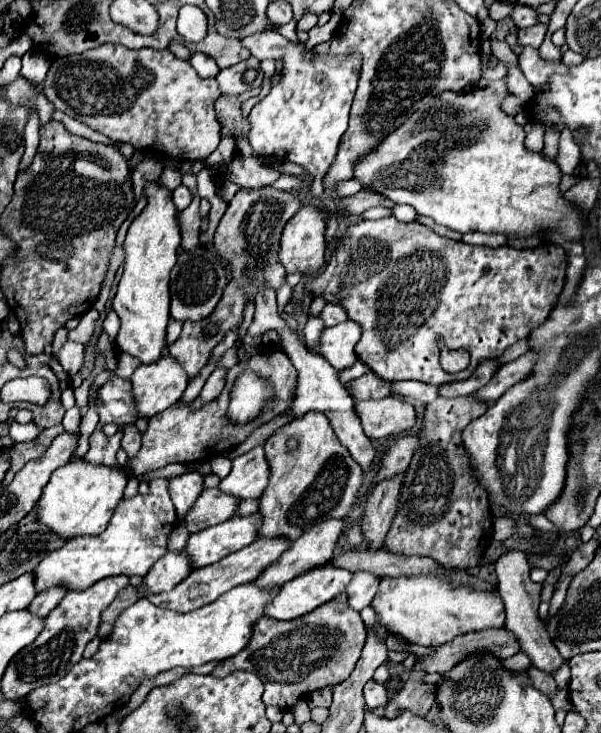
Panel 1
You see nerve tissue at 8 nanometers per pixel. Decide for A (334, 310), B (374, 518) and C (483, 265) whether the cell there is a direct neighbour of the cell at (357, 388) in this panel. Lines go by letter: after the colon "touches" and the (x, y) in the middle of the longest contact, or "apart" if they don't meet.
A: apart
B: apart
C: touches (379, 376)

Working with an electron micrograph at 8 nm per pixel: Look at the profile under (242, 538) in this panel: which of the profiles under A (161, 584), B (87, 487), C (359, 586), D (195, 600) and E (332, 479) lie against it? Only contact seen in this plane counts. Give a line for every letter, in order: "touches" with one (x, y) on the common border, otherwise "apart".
A: touches (188, 559)
B: apart
C: apart
D: touches (225, 556)
E: touches (260, 524)

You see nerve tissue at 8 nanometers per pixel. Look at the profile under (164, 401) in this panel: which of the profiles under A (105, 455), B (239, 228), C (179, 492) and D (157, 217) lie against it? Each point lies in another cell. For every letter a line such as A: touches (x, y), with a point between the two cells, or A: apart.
A: apart
B: touches (178, 364)
C: apart
D: touches (155, 360)

